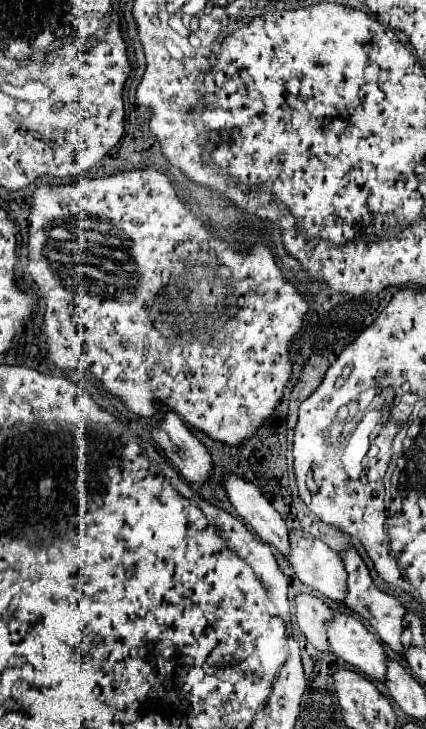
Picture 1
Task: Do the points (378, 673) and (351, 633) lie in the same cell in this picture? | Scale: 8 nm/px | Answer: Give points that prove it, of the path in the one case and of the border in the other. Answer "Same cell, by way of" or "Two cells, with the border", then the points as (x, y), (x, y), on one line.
Same cell, by way of (358, 659)

